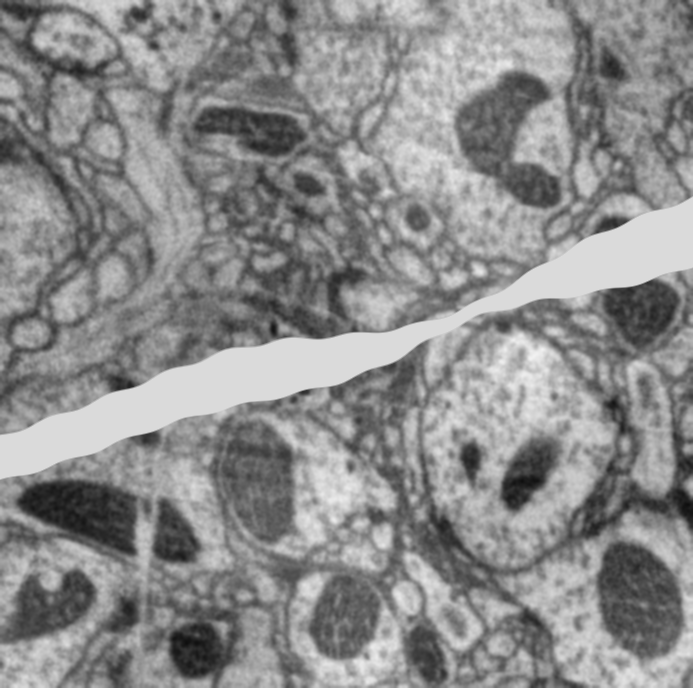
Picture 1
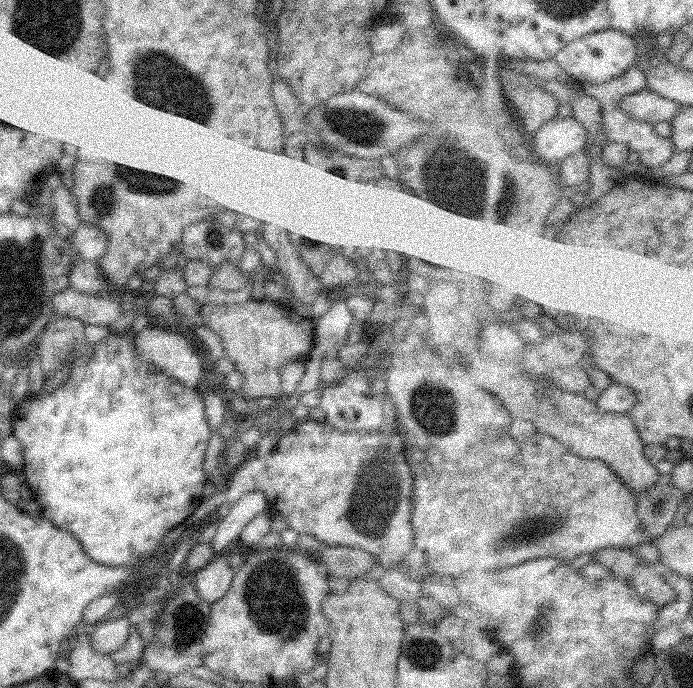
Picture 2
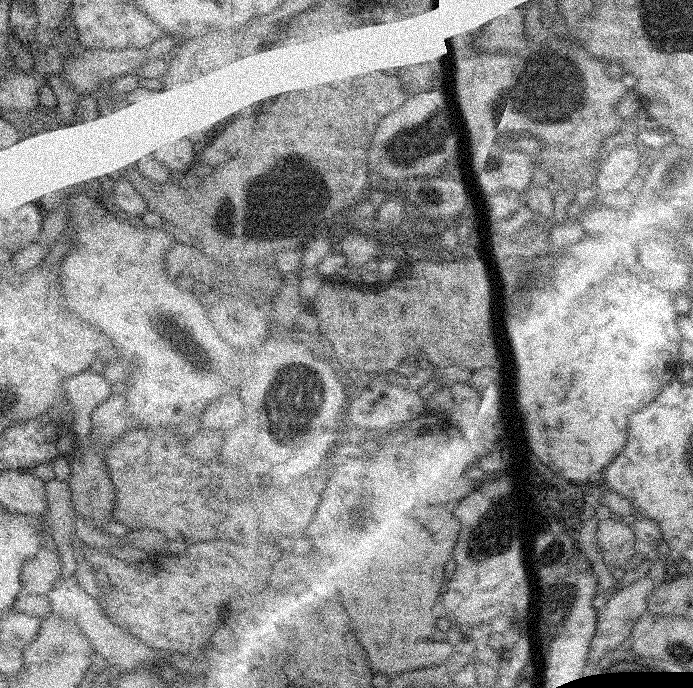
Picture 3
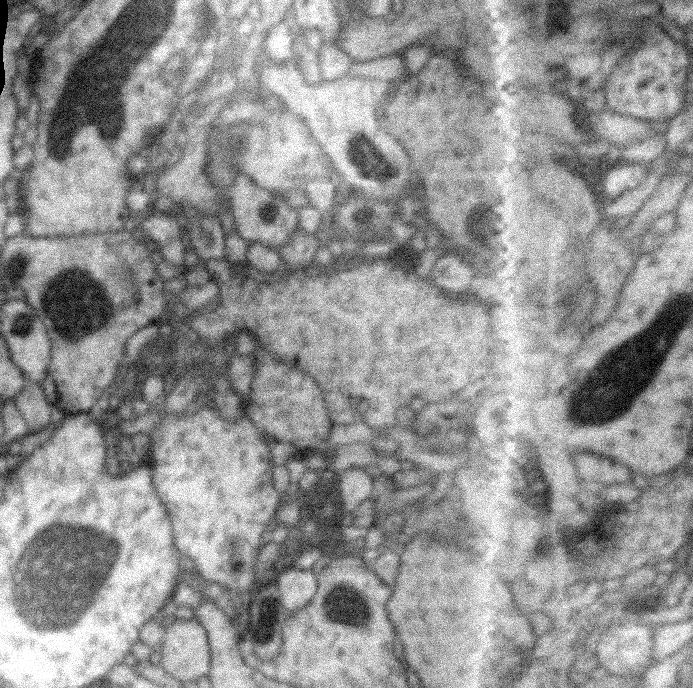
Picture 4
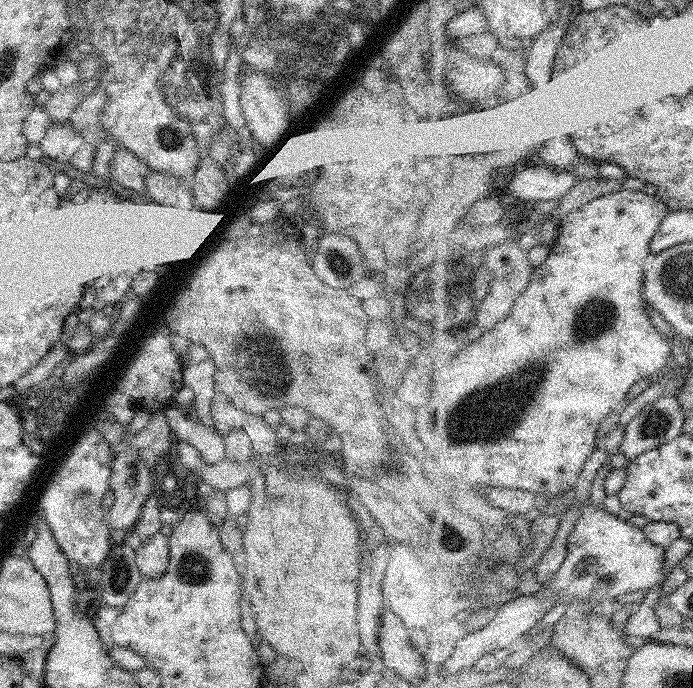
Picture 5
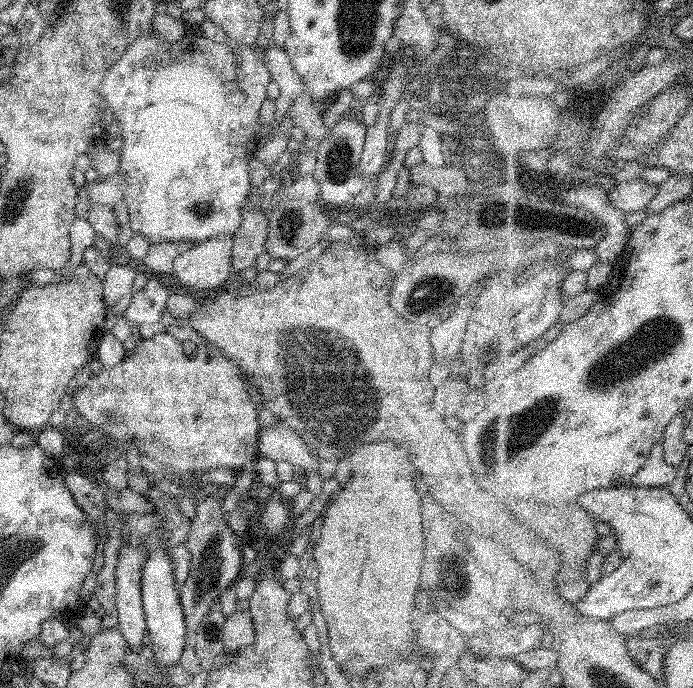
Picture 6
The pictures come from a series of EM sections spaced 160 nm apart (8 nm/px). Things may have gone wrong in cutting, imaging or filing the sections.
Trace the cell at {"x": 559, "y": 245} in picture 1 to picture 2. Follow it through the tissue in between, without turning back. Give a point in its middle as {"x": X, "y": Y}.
{"x": 85, "y": 276}

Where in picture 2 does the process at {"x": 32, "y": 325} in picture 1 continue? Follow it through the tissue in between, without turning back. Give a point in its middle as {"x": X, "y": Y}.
{"x": 619, "y": 399}

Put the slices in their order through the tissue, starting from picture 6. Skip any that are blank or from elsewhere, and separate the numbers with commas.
6, 5, 4, 3, 2, 1

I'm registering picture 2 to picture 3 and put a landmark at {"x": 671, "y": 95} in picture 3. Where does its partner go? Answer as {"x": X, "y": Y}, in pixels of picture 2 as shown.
{"x": 32, "y": 170}

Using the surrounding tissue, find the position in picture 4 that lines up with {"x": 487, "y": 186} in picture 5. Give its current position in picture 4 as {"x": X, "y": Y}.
{"x": 590, "y": 190}

